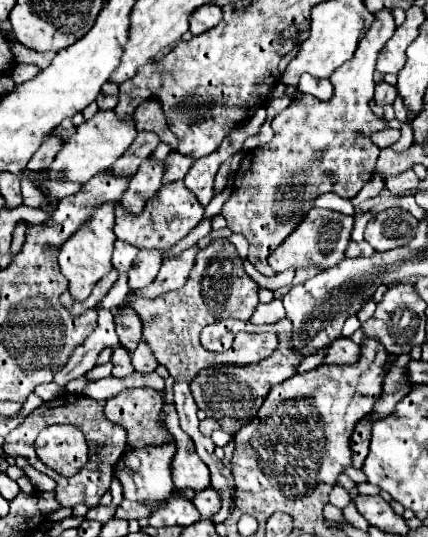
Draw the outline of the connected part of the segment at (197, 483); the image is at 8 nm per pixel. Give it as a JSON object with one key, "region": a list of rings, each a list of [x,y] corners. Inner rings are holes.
{"region":[[[172,376],[165,380],[164,397],[167,404],[162,408],[162,412],[166,415],[168,430],[173,435],[175,444],[177,444],[177,452],[171,460],[171,478],[173,478],[173,486],[177,490],[191,488],[191,490],[199,492],[211,484],[209,482],[209,468],[197,456],[193,440],[180,427],[179,417],[173,405],[172,385],[174,381]]]}

